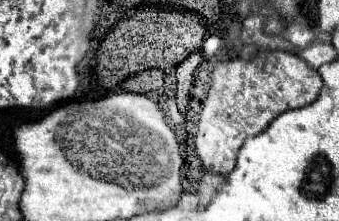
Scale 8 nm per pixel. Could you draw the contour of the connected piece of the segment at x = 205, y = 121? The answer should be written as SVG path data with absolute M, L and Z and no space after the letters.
M259 51L251 61L231 59L219 63L211 73L211 87L195 135L195 149L205 171L231 173L245 139L263 133L281 113L313 103L321 85L319 73L289 51Z

